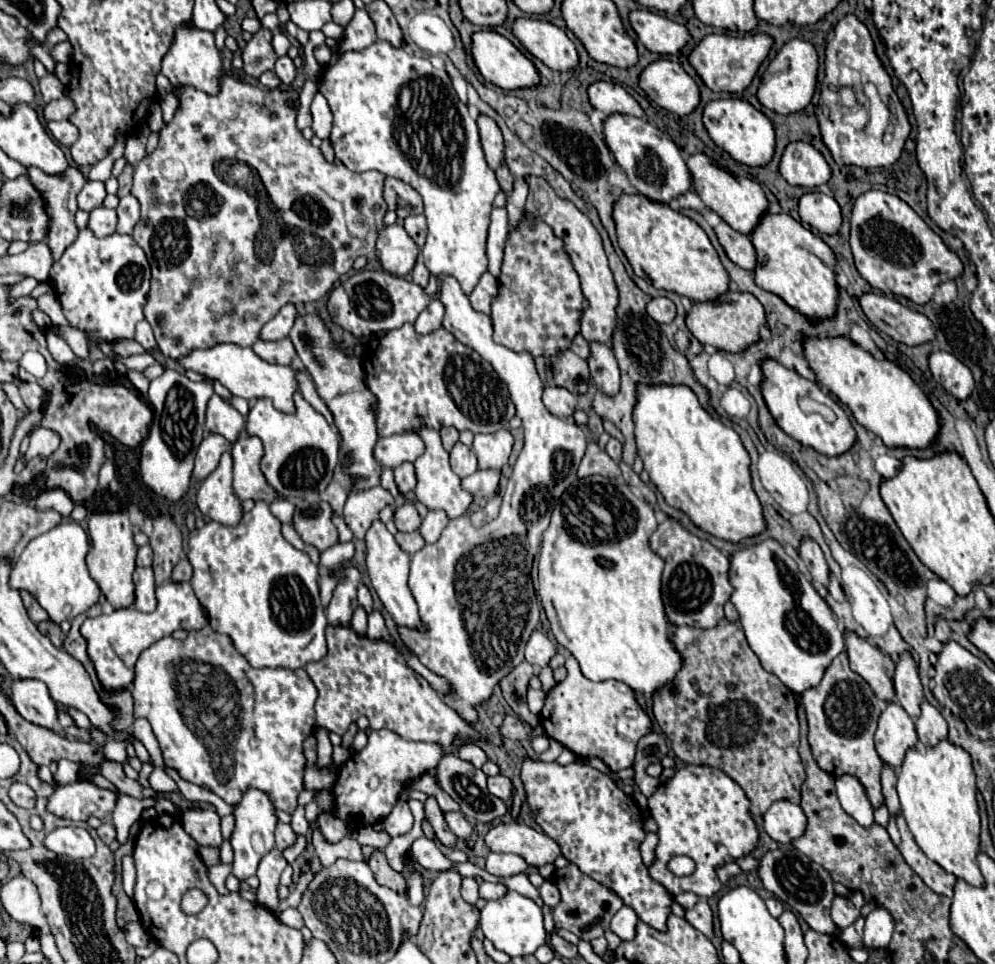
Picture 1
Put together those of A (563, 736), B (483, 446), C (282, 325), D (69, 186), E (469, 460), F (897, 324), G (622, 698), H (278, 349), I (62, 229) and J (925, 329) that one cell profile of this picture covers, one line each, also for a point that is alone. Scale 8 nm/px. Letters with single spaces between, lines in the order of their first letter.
A G
B
C
D I
E
F J
H

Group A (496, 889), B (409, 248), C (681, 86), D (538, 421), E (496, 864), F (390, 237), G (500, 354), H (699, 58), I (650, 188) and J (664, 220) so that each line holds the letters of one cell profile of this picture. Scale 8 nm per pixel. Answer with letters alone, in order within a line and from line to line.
A
B F
C
D G
E
H
I
J

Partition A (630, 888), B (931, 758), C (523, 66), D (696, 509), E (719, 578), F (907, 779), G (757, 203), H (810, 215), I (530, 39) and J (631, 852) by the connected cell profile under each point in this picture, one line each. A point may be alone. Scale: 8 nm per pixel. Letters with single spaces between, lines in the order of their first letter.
A J
B F
C
D
E
G
H
I

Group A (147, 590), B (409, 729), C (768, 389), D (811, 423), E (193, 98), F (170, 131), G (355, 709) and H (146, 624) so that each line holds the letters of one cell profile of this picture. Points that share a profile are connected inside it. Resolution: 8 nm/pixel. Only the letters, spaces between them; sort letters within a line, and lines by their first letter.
A
B G
C D
E F
H

